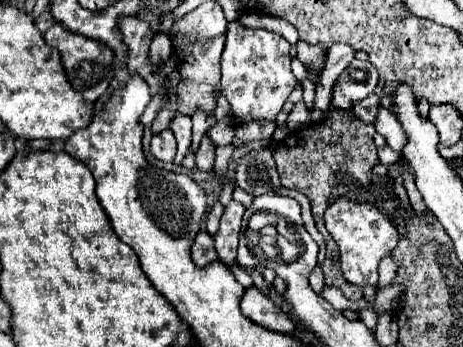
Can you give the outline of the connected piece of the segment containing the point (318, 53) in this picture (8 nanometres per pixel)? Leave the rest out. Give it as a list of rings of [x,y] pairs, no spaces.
[[[298,40],[298,60],[312,70],[314,80],[320,80],[320,74],[326,66],[326,54],[328,54],[328,50],[324,46],[320,46],[320,44],[312,46],[304,40]]]

